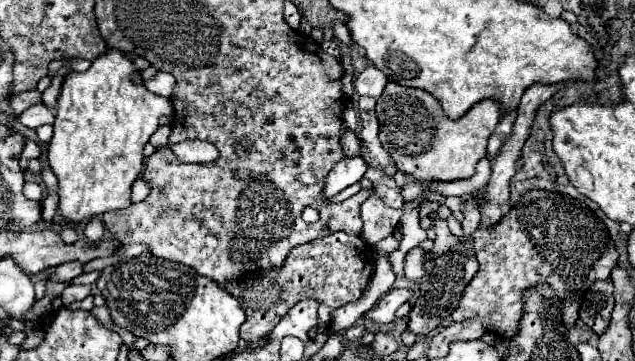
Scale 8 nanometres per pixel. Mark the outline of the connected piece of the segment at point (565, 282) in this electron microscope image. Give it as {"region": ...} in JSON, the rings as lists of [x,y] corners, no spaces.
{"region":[[[548,190],[524,194],[490,232],[480,226],[472,234],[472,244],[480,270],[466,286],[452,320],[466,322],[478,316],[488,332],[506,338],[518,334],[524,290],[550,282],[556,298],[562,302],[562,322],[572,328],[578,320],[582,294],[588,292],[592,282],[608,280],[618,262],[618,252],[604,222],[574,198]]]}

